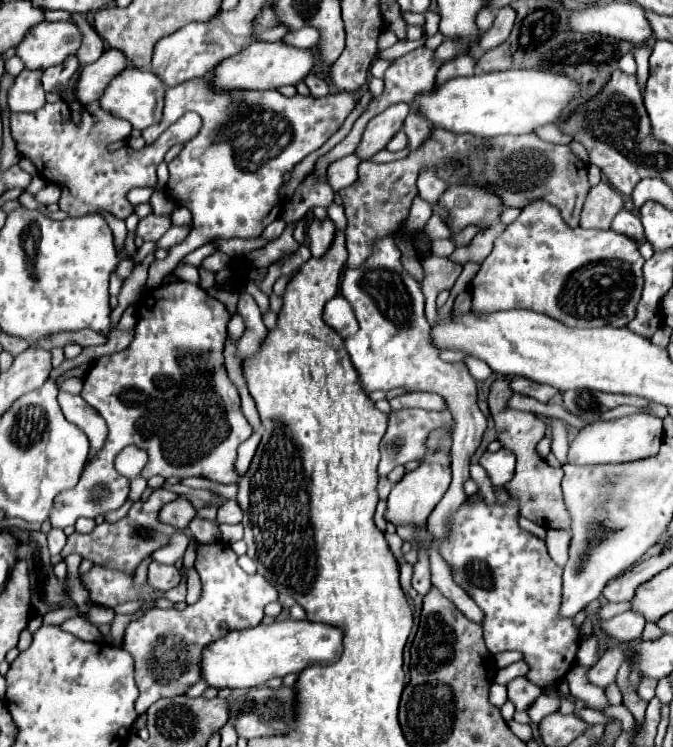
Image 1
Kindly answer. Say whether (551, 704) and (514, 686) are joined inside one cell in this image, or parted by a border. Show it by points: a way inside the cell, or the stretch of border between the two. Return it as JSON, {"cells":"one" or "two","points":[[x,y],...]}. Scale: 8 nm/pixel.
{"cells":"two","points":[[528,712],[532,703],[544,693]]}

